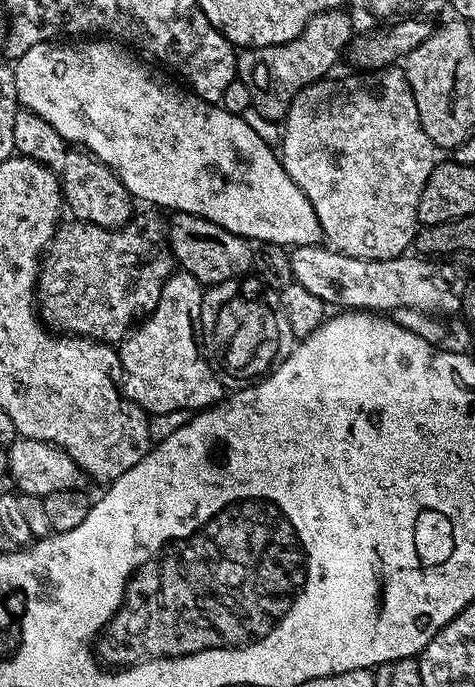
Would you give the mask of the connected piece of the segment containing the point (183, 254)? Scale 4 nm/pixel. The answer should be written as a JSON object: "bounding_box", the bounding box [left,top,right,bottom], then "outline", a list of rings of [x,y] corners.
{"bounding_box":[167,212,253,286],"outline":[[[178,212],[171,218],[173,220],[169,219],[167,225],[173,261],[183,271],[198,278],[201,285],[211,286],[227,280],[239,280],[251,269],[253,245],[244,237],[189,212]]]}

